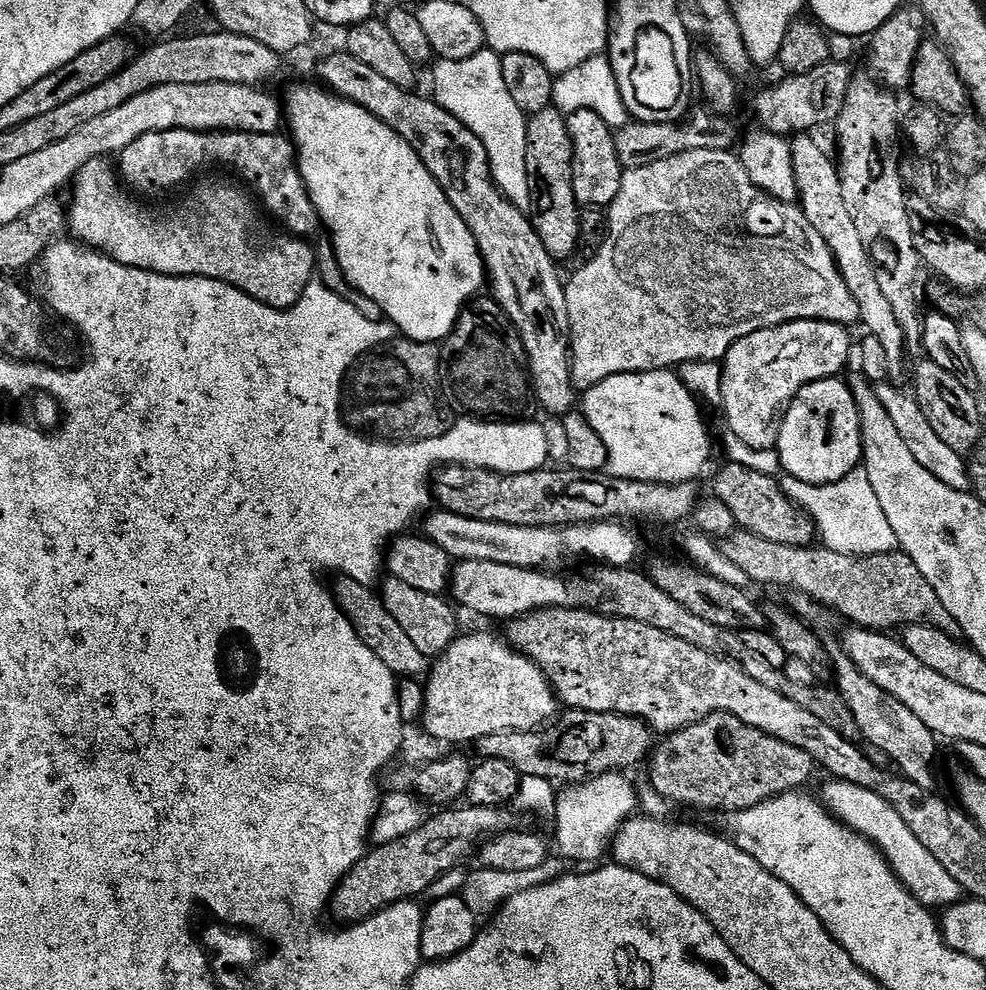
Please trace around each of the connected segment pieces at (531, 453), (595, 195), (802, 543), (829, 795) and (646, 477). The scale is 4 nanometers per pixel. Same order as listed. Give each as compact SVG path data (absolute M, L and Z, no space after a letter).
M464 418L468 420L457 419L450 430L446 430L446 438L440 436L431 436L426 438L425 442L427 444L450 444L452 446L452 452L444 452L444 465L449 464L461 464L467 468L485 468L491 472L500 472L505 476L506 474L522 474L523 472L528 472L528 466L532 466L532 472L534 472L534 466L538 466L540 469L543 469L545 465L549 463L548 458L548 447L546 446L546 430L544 429L543 423L537 422L537 424L524 424L528 422L489 422L484 418Z
M594 110L567 113L568 134L573 144L573 190L581 209L607 209L622 190L625 169L618 162L614 130Z
M725 463L724 473L716 480L715 499L721 500L734 514L737 525L745 532L758 534L758 538L770 538L770 542L782 542L786 546L809 547L817 539L816 525L808 513L784 493L781 481L744 465Z
M833 779L828 783L832 784L828 784L824 788L823 807L845 828L851 828L858 835L871 840L888 859L893 875L899 878L901 884L921 904L940 910L961 899L960 884L954 882L954 878L950 878L950 874L946 874L946 870L940 865L938 858L934 858L934 854L930 854L930 850L926 850L926 846L922 846L922 842L918 842L918 838L914 838L914 834L910 834L910 826L906 826L906 822L902 822L902 818L898 814L898 810L894 810L894 806L890 806L878 794L874 794L862 786L854 786L845 780Z
M672 370L611 376L582 396L584 417L606 445L607 471L618 478L659 484L696 480L707 466L712 440L699 407L697 397Z

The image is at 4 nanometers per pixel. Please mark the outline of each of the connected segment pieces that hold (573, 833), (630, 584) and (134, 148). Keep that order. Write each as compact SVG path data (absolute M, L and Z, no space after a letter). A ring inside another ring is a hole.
M608 772L582 784L569 785L567 790L560 791L562 793L557 800L552 797L553 781L526 776L520 781L520 789L514 804L522 811L533 812L536 816L554 815L558 846L556 850L563 858L574 864L596 862L607 853L617 829L639 809L636 788L624 776L627 775Z
M607 566L599 569L600 577L598 583L601 589L612 595L612 600L616 603L615 615L622 620L637 620L646 626L654 626L654 630L662 630L674 638L682 638L682 642L690 642L690 646L698 646L698 650L706 650L706 654L714 654L723 660L732 660L750 678L762 682L762 686L767 686L769 690L778 690L790 702L796 702L802 706L802 710L810 710L818 722L838 730L841 735L851 737L857 731L854 718L850 714L850 706L840 696L839 691L832 686L799 685L790 682L786 678L783 668L769 666L761 656L755 655L751 650L746 650L739 632L731 632L722 626L714 626L714 622L706 622L703 618L698 618L698 614L690 614L686 606L681 606L679 602L674 602L666 590L662 590L653 580L649 580L643 571L635 572L635 567L610 568Z
M166 130L142 134L138 142L130 142L126 150L119 152L119 160L118 172L123 183L137 193L168 192L171 188L186 183L195 172L200 172L211 164L225 164L226 167L240 172L239 179L255 193L259 203L273 217L276 215L281 220L279 223L291 235L312 238L316 228L321 227L320 215L306 190L306 182L300 173L300 163L296 160L296 145L284 134L263 136L253 132Z

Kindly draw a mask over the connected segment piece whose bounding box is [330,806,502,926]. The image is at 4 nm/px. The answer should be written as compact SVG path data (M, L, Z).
M452 806L440 810L436 817L425 819L414 834L398 838L398 842L377 844L365 852L342 878L336 893L330 901L330 912L345 925L359 924L368 920L376 912L389 908L392 904L412 902L423 897L424 892L451 868L463 865L467 856L477 851L478 845L501 831L499 808L474 808Z

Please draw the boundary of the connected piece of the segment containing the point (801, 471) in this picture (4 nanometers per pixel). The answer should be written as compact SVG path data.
M833 378L808 384L802 390L798 390L796 397L784 409L775 450L780 455L783 471L791 479L807 484L836 484L861 463L860 411L856 409L851 387L842 381L843 379Z

